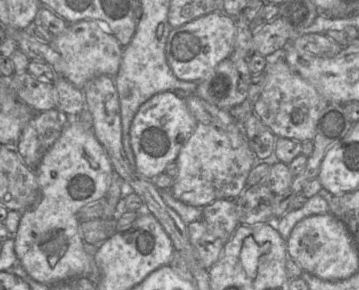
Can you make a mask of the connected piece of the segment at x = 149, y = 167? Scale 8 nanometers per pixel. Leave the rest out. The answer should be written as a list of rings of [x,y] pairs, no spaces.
[[[172,91],[153,95],[139,107],[130,128],[135,170],[147,179],[164,172],[167,164],[176,160],[181,147],[191,136],[196,125],[197,120],[189,111],[183,97]]]

